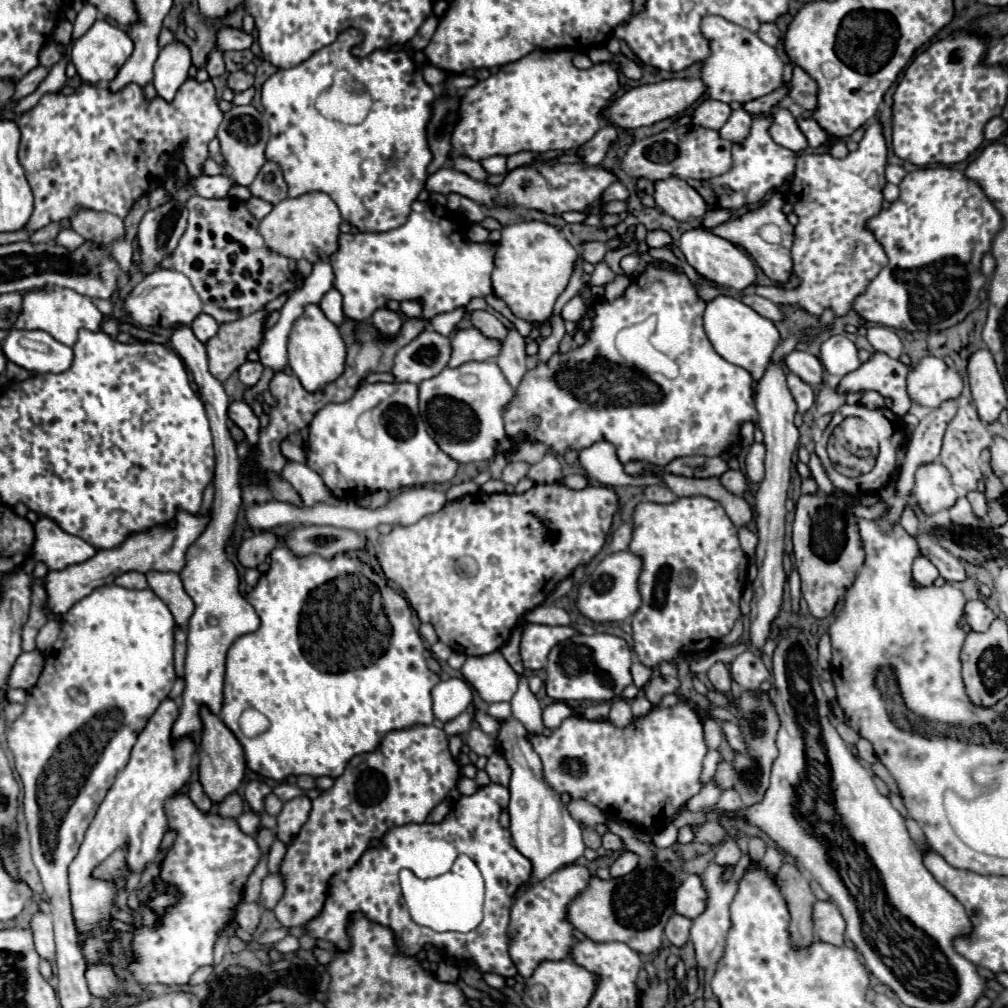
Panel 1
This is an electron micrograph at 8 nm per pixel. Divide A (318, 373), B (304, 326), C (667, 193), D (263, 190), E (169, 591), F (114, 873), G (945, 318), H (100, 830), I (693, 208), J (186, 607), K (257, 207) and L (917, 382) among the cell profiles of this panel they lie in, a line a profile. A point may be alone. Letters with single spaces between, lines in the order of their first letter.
A B
C I
D
E J
F
G
H
K
L

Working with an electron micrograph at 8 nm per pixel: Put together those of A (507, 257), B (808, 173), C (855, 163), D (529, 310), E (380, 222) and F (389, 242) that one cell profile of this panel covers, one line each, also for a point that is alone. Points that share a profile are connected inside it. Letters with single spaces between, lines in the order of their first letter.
A D
B C
E
F

